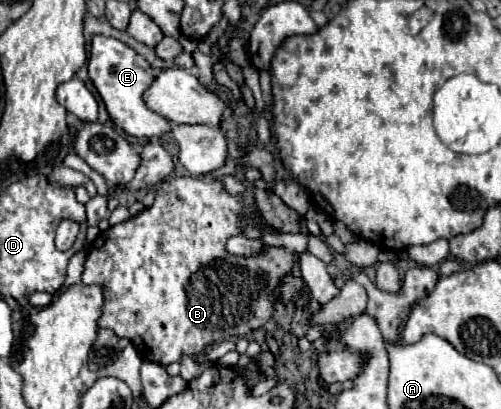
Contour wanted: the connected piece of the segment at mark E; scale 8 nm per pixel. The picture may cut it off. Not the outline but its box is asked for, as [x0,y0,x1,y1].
[89,36,171,140]

